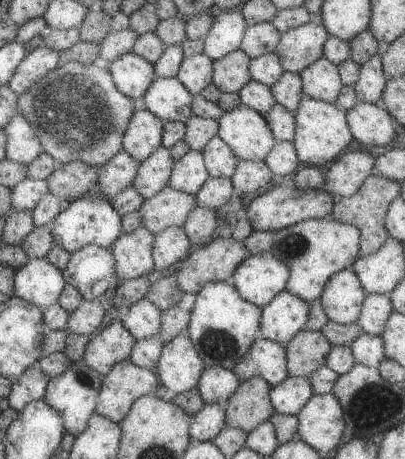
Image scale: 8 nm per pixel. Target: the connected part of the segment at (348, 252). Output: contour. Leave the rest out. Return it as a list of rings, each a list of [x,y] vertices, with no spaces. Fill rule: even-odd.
[[[327,217],[305,219],[274,232],[270,251],[289,269],[284,289],[310,303],[317,300],[321,289],[333,274],[349,267],[358,257],[360,232],[356,226]]]

